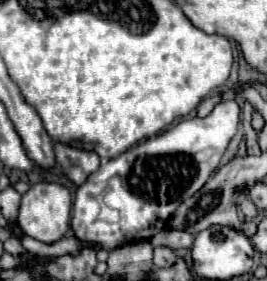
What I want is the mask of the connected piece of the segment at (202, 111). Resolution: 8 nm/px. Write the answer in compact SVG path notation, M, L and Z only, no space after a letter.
M216 93L216 95L206 97L206 99L204 99L204 101L198 105L198 117L206 117L206 115L210 115L210 111L214 109L214 105L216 105L218 101L222 101L218 93Z

